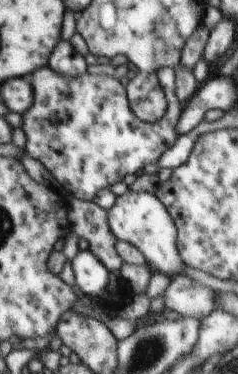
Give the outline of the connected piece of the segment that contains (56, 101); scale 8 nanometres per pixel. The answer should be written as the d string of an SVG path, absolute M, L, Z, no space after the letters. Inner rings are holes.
M48 65L35 70L30 77L34 99L32 106L22 114L22 129L27 136L25 151L31 158L40 161L58 184L71 191L75 198L93 202L99 189L110 188L117 182L123 182L125 175L139 174L144 165L156 163L167 149L175 145L179 137L177 124L184 109L176 96L176 71L171 66L158 69L158 80L168 106L163 117L153 123L142 122L131 111L126 87L117 78L91 75L88 71L72 78L53 71ZM53 117L57 117L55 123L51 121Z

